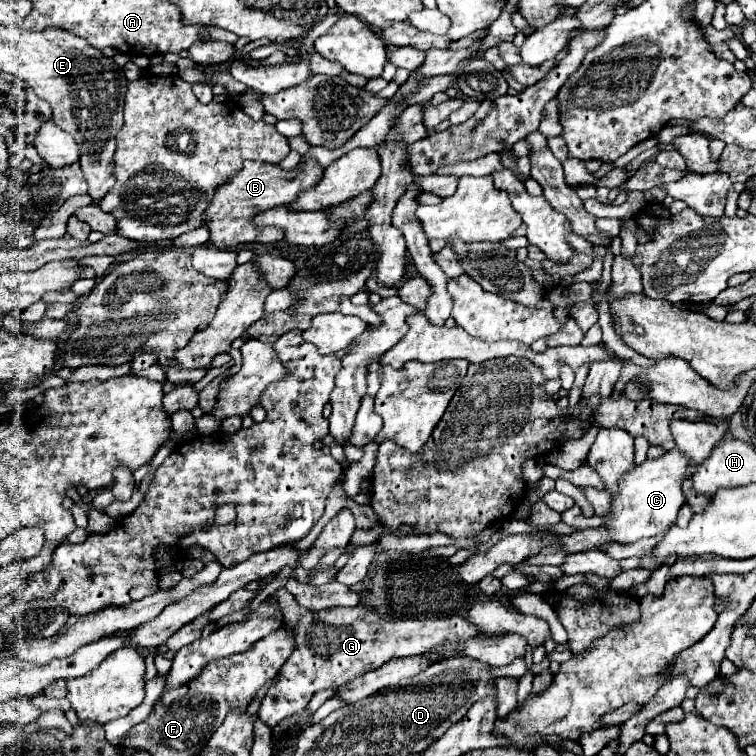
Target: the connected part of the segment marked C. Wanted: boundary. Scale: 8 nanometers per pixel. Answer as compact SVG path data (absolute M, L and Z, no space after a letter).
M675 449L667 451L665 457L655 461L645 461L643 465L633 467L631 471L623 473L623 477L617 483L617 491L611 491L613 505L603 515L603 529L611 537L613 543L635 543L643 537L655 537L657 533L665 531L669 525L675 523L677 511L685 503L685 497L681 493L681 483L685 477L691 477L693 469L689 467L689 461L683 453Z

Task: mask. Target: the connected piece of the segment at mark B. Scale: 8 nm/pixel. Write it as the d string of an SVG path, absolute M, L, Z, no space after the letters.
M245 161L245 165L229 177L229 181L221 183L215 189L213 199L209 201L203 217L203 227L211 231L207 245L217 249L231 249L243 243L277 243L281 241L281 229L277 227L255 227L251 225L251 217L259 211L273 209L277 205L285 205L297 199L297 193L313 187L321 179L323 171L317 163L309 163L301 173L281 171L277 165L261 163L261 161Z

